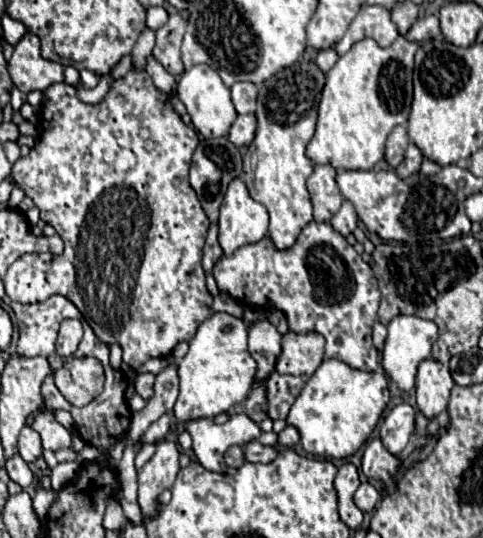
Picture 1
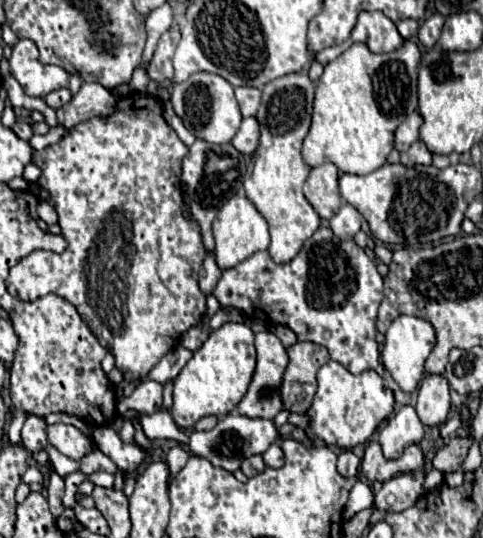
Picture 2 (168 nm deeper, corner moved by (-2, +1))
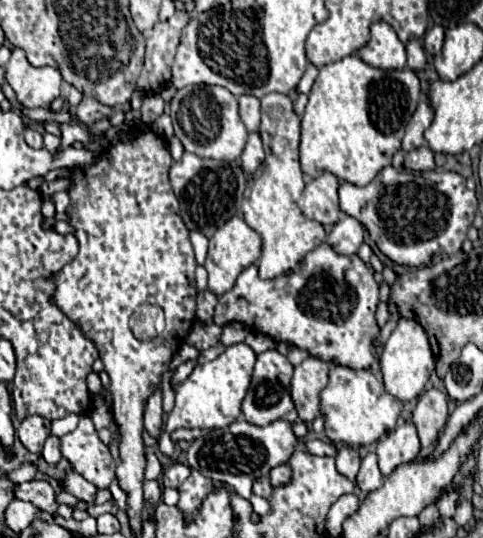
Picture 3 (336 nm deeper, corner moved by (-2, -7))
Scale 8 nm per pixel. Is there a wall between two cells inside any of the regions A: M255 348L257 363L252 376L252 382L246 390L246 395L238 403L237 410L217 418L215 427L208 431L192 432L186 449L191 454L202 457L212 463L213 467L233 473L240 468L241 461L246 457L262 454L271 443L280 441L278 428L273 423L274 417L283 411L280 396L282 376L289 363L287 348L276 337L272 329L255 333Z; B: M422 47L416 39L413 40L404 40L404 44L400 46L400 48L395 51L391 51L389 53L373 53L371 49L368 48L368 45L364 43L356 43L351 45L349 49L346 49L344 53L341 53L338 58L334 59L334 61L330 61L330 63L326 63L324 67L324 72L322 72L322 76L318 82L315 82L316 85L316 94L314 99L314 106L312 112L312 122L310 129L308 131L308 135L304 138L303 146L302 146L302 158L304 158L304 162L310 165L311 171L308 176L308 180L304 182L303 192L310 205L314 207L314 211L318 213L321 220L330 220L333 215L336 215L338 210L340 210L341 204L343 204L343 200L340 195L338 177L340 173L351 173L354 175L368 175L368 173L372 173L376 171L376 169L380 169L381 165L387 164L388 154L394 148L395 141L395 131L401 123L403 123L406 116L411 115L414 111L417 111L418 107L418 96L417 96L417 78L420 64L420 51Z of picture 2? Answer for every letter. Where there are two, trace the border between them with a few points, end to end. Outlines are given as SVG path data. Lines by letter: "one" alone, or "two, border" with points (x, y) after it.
A: two, border (236, 410), (244, 415), (260, 416), (272, 420)
B: two, border (311, 168), (324, 161), (330, 161), (340, 172)

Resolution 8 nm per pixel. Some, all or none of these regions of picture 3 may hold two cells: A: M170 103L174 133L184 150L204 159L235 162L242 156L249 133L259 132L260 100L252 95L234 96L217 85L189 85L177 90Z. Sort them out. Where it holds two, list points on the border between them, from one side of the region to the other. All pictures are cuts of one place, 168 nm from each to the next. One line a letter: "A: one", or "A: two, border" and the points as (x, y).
A: two, border (238, 97), (238, 114), (249, 132)

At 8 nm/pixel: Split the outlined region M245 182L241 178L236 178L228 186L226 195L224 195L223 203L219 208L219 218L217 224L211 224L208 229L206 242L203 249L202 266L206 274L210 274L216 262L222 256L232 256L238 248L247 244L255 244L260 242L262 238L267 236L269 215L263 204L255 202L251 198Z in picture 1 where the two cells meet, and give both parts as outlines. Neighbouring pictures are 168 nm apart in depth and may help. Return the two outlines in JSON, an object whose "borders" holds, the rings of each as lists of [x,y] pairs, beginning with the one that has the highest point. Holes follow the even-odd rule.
{"borders":[[[[236,178],[228,186],[226,195],[224,195],[223,203],[219,208],[218,218],[218,240],[224,256],[232,256],[238,248],[247,244],[255,244],[260,242],[262,238],[267,236],[269,215],[263,204],[255,202],[251,198],[245,182],[241,178]]],[[[211,224],[208,229],[206,242],[203,249],[202,266],[206,274],[210,274],[216,262],[223,256],[223,251],[218,240],[219,230],[217,224]]]]}

